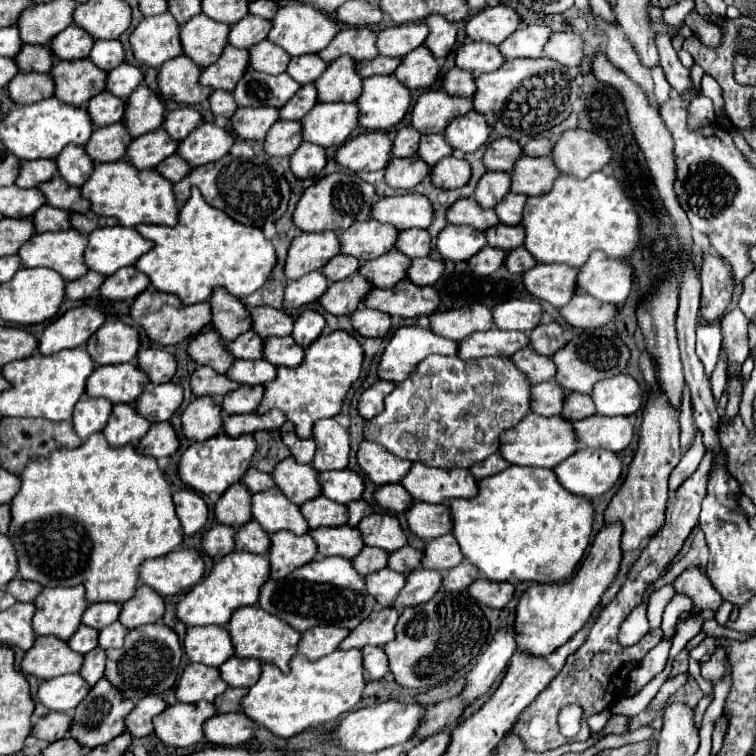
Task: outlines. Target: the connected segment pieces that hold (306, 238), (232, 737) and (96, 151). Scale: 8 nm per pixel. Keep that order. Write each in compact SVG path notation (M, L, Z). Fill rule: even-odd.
M303 232L289 248L285 276L289 280L299 280L307 272L321 270L337 254L341 254L341 244L335 232Z
M243 712L219 714L205 722L205 738L219 746L239 746L255 736L253 720Z
M123 122L97 128L93 138L87 142L85 150L95 162L117 162L127 156L127 146L131 144L131 134Z

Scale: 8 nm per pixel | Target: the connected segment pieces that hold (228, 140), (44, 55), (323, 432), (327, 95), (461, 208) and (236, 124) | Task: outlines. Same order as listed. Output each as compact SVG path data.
M203 122L189 138L179 142L177 154L185 158L193 168L209 162L217 162L225 154L229 154L235 144L235 136L227 128L219 128L211 122Z
M25 44L15 60L21 66L21 72L49 72L55 64L55 56L49 46L33 44Z
M333 418L317 422L313 430L313 438L317 442L317 454L313 458L313 466L319 472L325 470L343 470L349 464L349 432L339 426Z
M341 56L315 80L319 102L355 102L363 92L363 78L357 72L357 62L351 56Z
M461 198L447 210L447 220L451 224L469 224L477 230L489 230L491 226L499 224L495 210L481 208L473 198Z
M239 108L231 118L231 126L239 138L261 142L277 120L279 108Z

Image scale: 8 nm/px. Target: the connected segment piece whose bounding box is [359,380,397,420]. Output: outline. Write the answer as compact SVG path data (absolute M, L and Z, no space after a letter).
M379 380L375 382L369 390L363 392L361 400L359 400L359 414L365 418L365 420L371 420L373 416L377 416L379 412L383 412L385 408L385 396L389 392L393 392L397 384L395 382L387 382L387 380Z

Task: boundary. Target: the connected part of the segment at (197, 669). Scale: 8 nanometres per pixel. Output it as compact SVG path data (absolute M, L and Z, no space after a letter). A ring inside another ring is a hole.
M189 664L175 688L175 696L181 702L215 700L227 690L227 682L221 678L217 668L205 664Z

